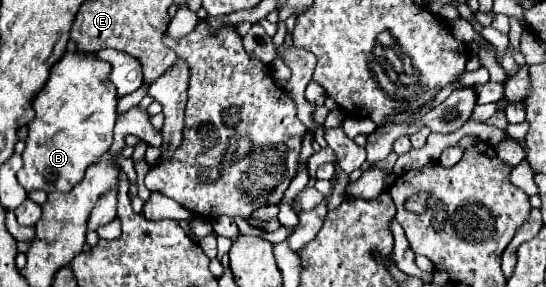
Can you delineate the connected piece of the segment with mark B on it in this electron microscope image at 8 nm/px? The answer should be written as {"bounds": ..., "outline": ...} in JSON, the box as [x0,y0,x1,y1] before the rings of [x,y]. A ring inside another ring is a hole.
{"bounds":[17,53,117,193],"outline":[[[67,53],[63,61],[55,63],[49,75],[47,85],[37,93],[33,101],[35,119],[29,123],[29,137],[25,141],[23,151],[23,167],[17,173],[19,185],[31,191],[45,191],[45,193],[69,193],[77,181],[81,181],[85,169],[97,161],[97,157],[111,147],[113,143],[113,127],[117,119],[117,91],[109,79],[111,65],[97,57],[83,57],[81,53]]]}

